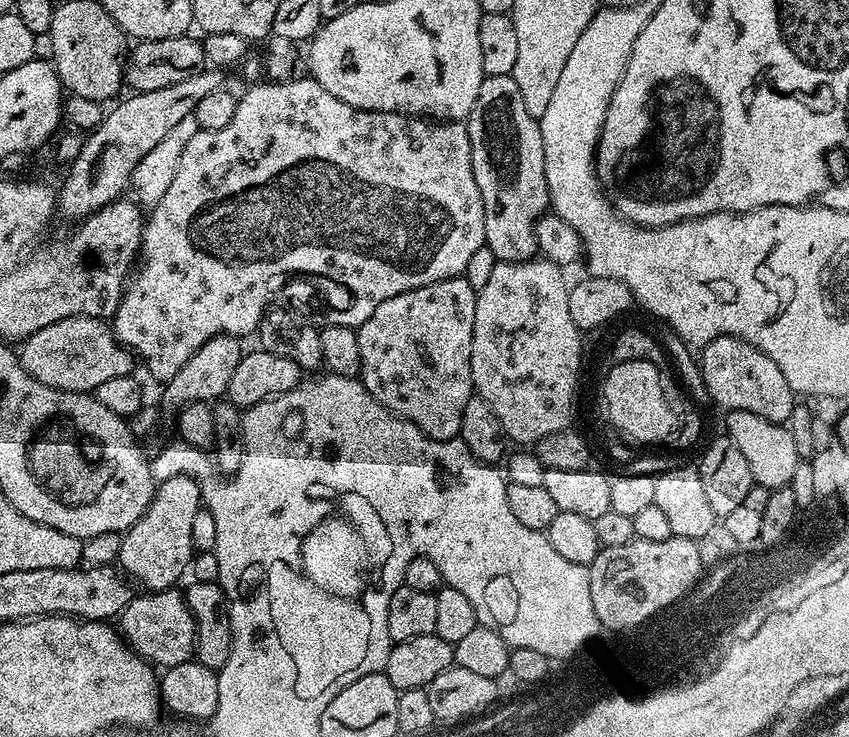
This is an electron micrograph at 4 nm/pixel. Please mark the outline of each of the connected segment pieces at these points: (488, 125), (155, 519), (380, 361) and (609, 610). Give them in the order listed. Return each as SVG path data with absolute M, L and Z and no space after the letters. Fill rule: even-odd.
M506 74L485 76L482 86L478 86L478 98L474 98L466 127L470 138L474 182L478 182L478 194L484 207L484 244L496 255L497 261L522 263L533 259L538 252L536 222L549 211L550 205L540 122L530 114L530 110L526 110L518 82Z
M188 476L160 480L144 516L138 518L136 525L121 535L119 571L133 581L136 579L141 589L149 592L176 588L192 562L194 534L190 530L194 526L194 514L201 507L200 485L196 480Z
M455 276L449 280L439 280L430 286L422 286L418 290L403 292L394 298L386 298L386 302L382 302L382 306L378 306L378 310L374 310L370 314L370 318L366 318L366 322L362 322L359 328L355 329L356 337L358 338L358 354L360 355L358 376L364 385L364 389L383 408L388 408L395 416L401 416L403 420L409 420L411 424L418 426L418 430L422 430L432 440L454 440L459 437L462 414L466 410L466 402L474 394L472 371L470 370L470 350L472 349L472 335L474 334L476 293L477 289L472 288L470 282L465 280L463 276Z
M684 536L666 538L666 542L646 542L645 540L631 540L626 546L610 546L601 548L592 564L587 565L590 578L590 598L594 602L594 614L601 625L608 628L624 628L620 630L636 630L639 624L647 622L651 616L659 614L663 608L671 609L679 605L682 600L698 584L705 575L704 556L700 553L701 545Z

